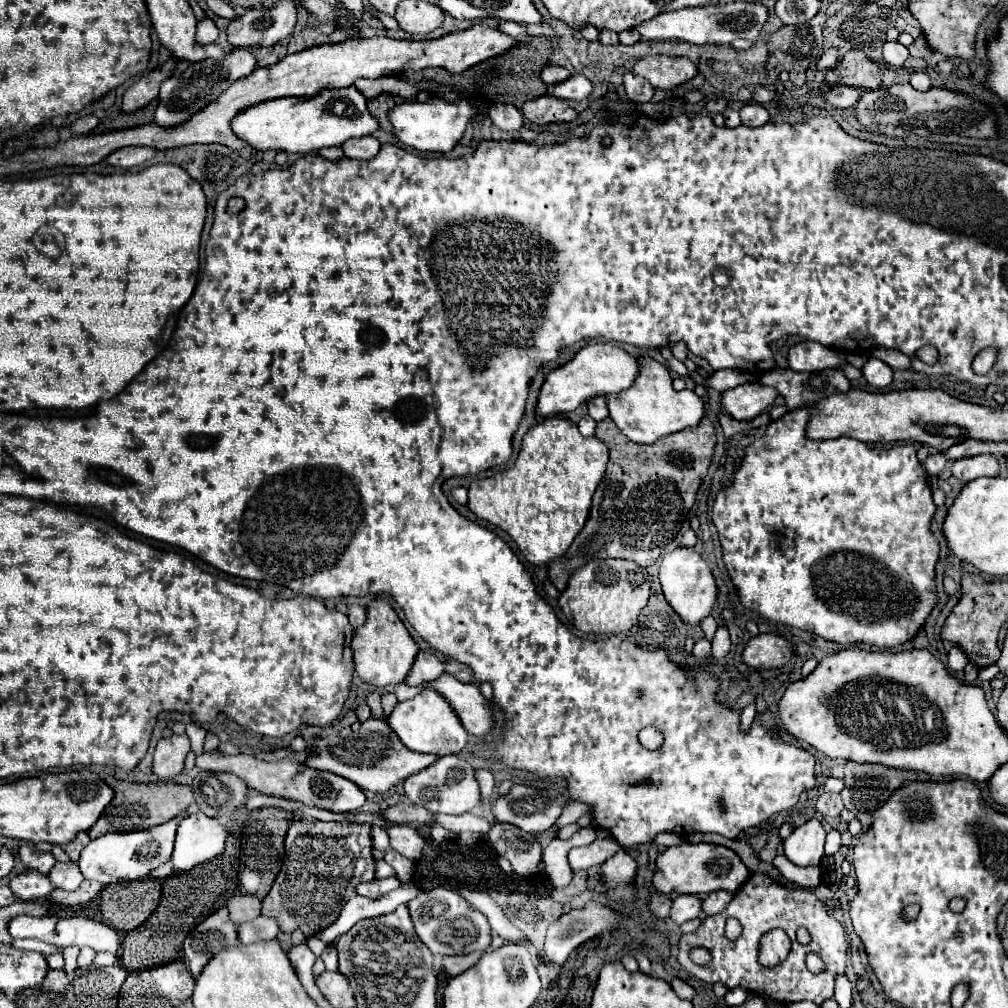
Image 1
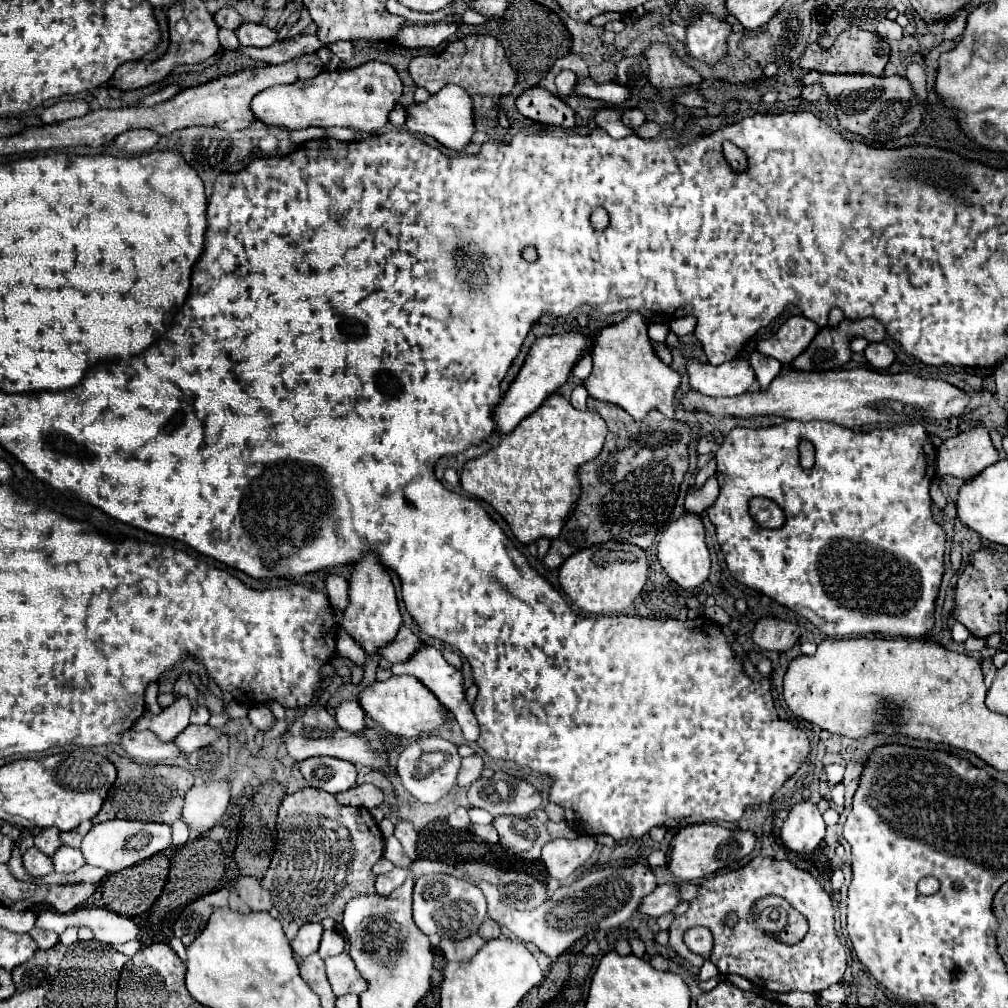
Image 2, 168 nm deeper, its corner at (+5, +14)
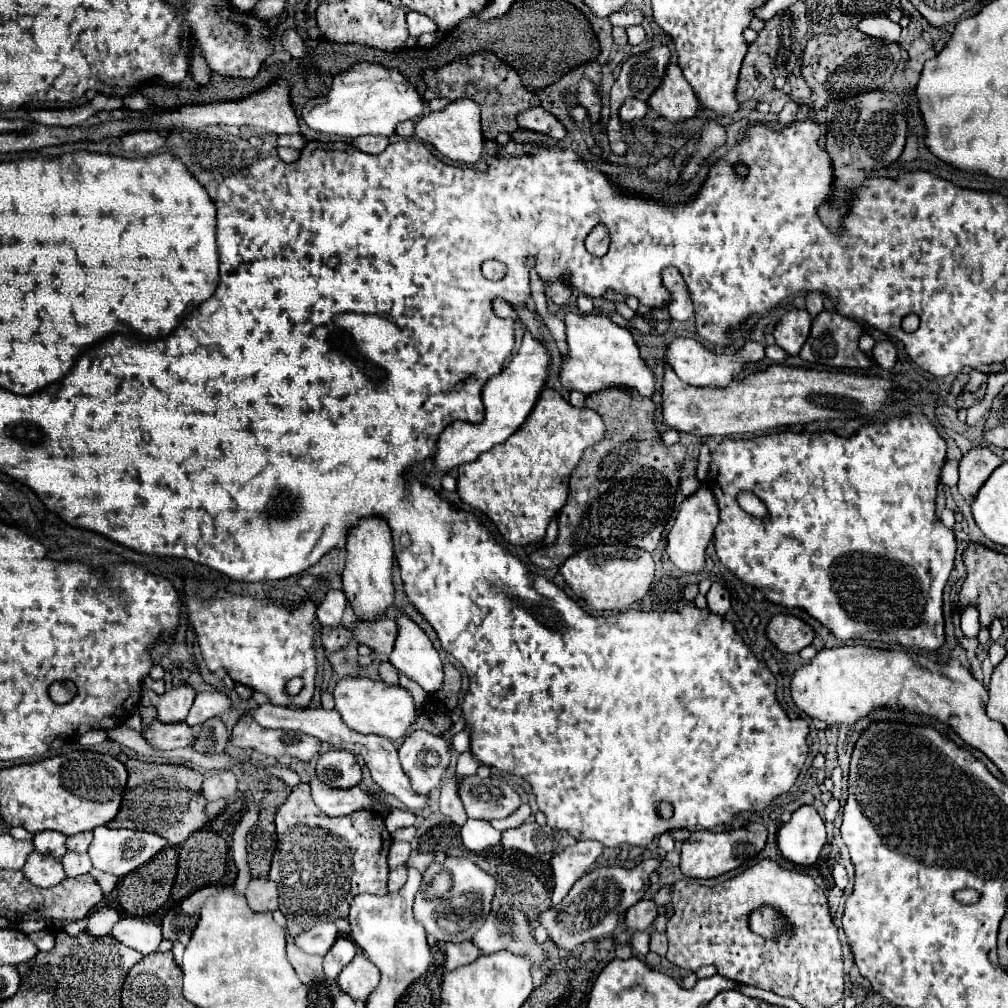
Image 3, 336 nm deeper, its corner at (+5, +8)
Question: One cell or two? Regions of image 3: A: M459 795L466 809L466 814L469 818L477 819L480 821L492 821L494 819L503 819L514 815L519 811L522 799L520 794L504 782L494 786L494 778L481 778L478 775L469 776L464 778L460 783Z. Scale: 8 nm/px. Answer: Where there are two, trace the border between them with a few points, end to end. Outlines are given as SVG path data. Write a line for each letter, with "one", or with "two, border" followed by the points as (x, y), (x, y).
A: one

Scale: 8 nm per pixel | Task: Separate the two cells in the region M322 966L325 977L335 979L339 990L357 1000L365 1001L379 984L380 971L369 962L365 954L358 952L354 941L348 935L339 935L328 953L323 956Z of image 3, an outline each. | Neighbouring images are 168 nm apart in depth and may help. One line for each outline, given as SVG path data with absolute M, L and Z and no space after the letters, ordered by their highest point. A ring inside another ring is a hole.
M339 935L339 938L331 945L328 953L323 956L322 966L325 977L336 979L339 971L342 971L342 967L348 964L356 956L357 952L358 949L351 937Z
M357 952L356 956L342 967L335 979L339 990L362 1001L365 1001L378 986L379 980L380 971L361 952Z

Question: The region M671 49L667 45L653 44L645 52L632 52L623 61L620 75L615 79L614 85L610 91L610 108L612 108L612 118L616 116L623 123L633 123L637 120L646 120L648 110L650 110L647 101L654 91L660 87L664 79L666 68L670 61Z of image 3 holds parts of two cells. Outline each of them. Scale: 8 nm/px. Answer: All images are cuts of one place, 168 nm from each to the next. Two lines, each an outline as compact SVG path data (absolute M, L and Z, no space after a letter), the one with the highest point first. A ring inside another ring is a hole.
M653 44L645 52L632 52L623 61L620 75L610 91L612 118L618 118L620 105L626 98L648 101L664 79L670 61L671 49L667 45Z
M626 98L623 100L619 108L619 118L623 123L633 123L637 120L646 120L650 110L647 101L639 100L639 98Z

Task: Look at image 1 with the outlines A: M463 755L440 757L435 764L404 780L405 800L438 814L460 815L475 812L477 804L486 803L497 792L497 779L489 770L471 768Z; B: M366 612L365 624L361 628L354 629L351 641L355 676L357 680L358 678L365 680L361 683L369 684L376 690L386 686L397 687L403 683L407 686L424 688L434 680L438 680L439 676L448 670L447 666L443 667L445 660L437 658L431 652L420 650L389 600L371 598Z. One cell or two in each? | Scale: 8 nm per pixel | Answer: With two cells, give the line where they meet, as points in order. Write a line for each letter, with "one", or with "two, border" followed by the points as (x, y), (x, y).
A: two, border (475, 770), (474, 777), (483, 802)
B: two, border (420, 650), (414, 657), (404, 682)

